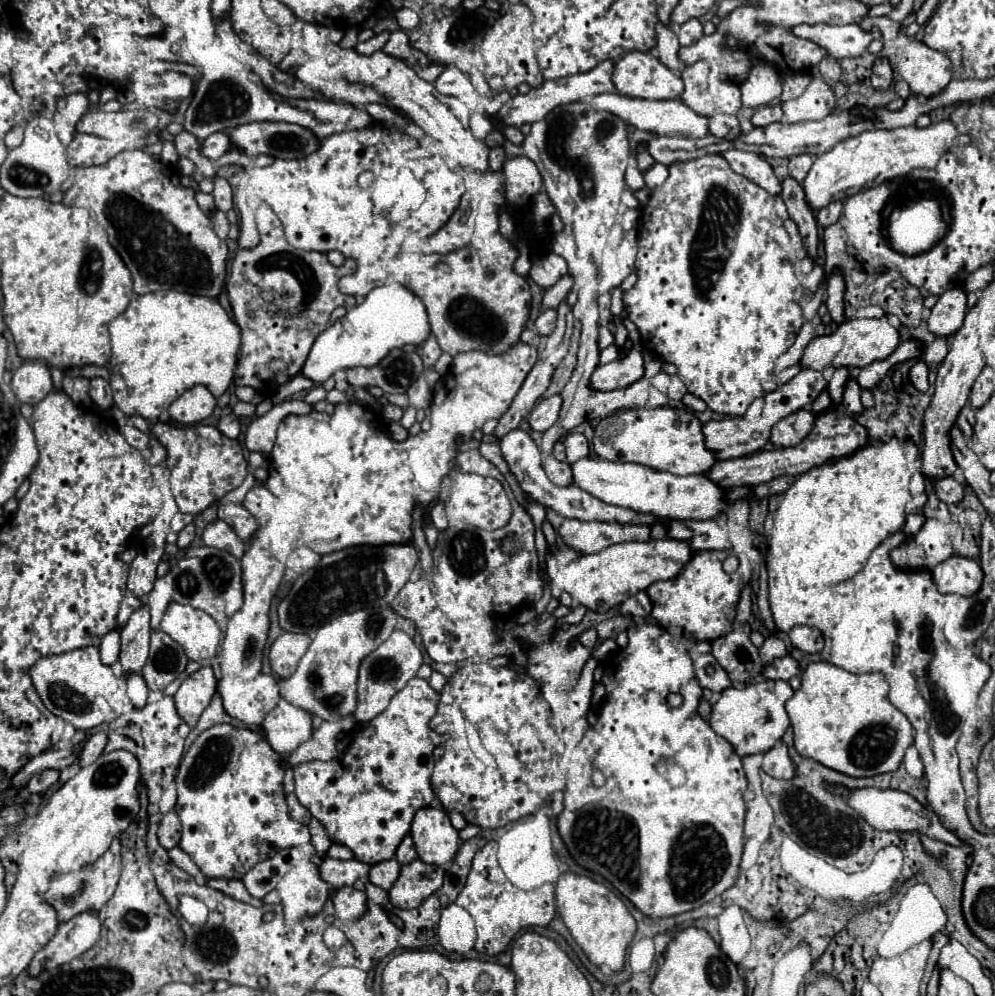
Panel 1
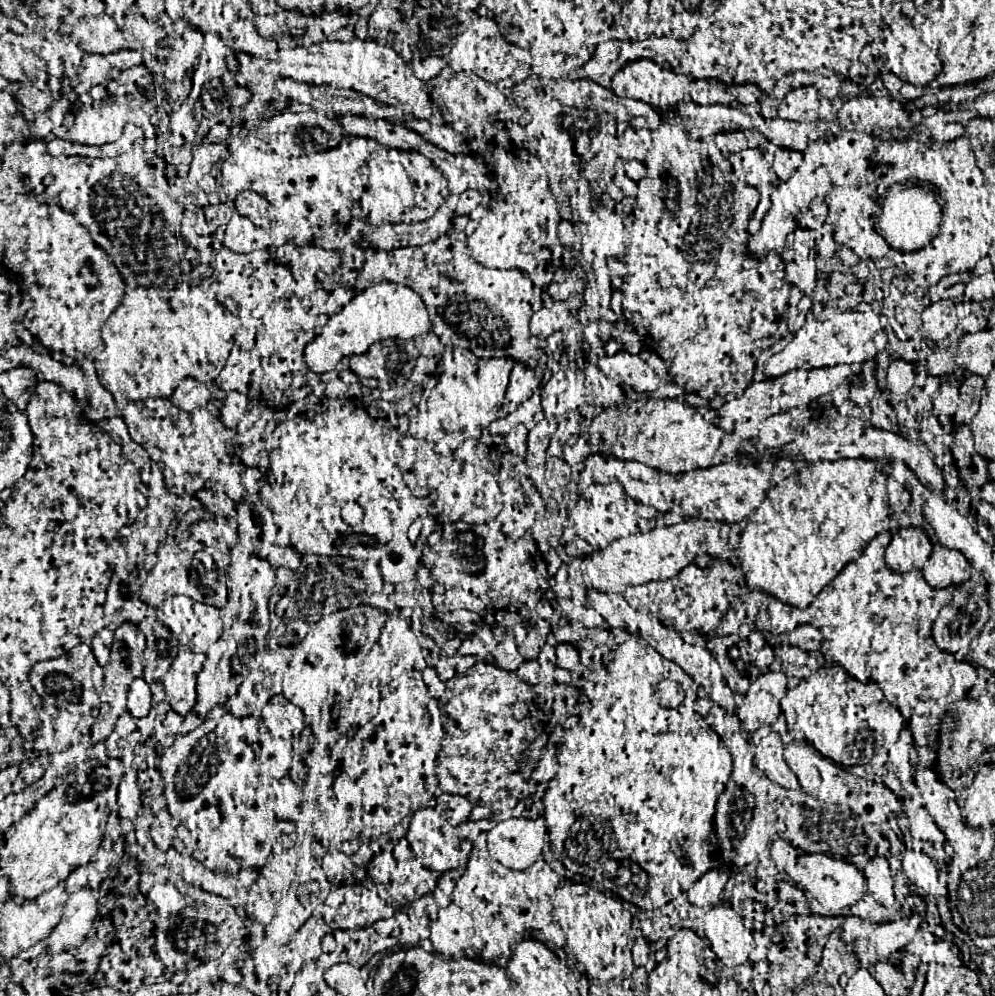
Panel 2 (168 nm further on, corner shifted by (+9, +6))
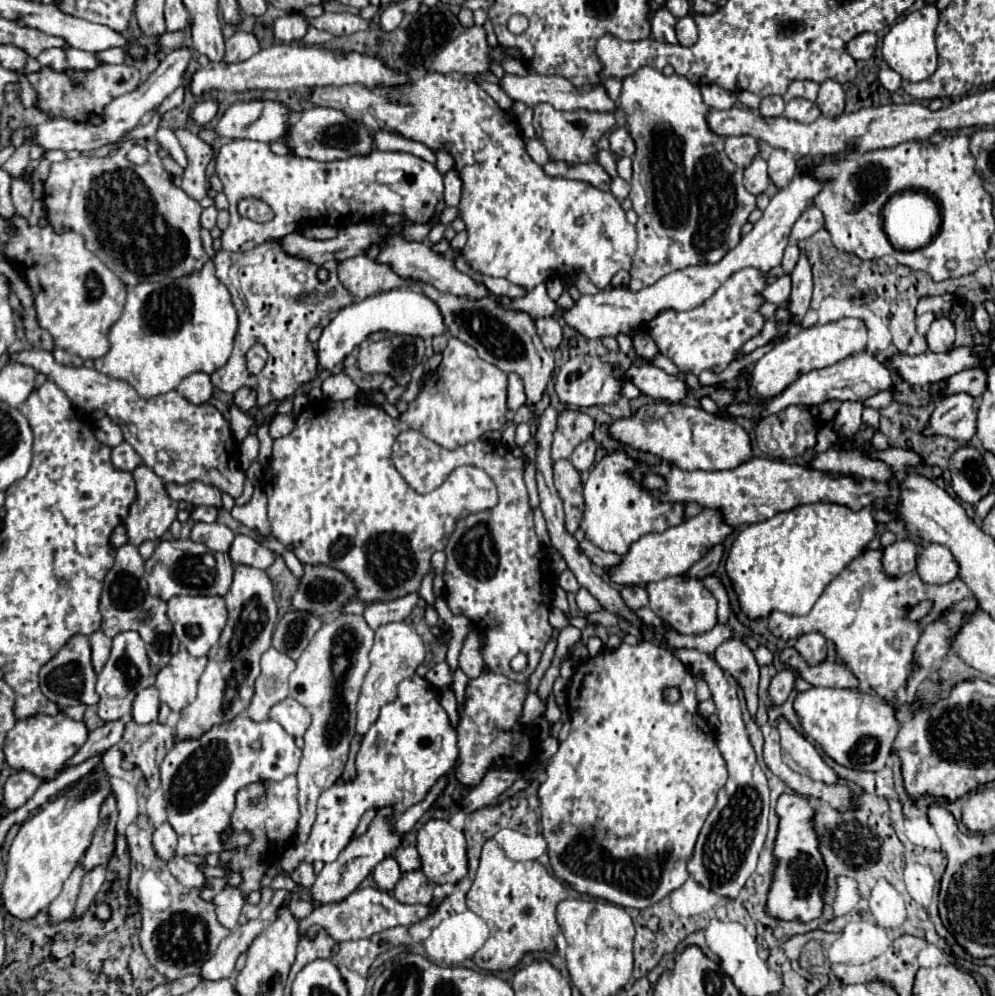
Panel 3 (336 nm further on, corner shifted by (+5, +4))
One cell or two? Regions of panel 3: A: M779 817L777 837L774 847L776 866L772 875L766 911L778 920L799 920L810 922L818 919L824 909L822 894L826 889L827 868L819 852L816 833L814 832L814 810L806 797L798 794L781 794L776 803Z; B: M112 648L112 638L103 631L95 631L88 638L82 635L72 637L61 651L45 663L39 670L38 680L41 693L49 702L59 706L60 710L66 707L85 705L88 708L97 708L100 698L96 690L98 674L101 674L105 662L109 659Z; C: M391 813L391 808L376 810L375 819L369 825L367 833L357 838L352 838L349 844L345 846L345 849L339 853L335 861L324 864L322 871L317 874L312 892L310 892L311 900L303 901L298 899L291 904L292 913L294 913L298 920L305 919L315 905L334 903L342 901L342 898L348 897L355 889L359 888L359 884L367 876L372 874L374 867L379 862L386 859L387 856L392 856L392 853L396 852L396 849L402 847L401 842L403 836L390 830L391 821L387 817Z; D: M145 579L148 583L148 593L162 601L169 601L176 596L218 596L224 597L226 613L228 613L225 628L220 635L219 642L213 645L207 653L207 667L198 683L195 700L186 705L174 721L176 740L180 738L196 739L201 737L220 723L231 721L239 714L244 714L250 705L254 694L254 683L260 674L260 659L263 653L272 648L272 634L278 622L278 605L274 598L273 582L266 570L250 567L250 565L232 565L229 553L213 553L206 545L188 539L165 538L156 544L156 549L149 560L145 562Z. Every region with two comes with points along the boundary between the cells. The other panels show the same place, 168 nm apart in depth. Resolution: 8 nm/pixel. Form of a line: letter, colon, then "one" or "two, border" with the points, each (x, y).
A: one
B: two, border (88, 638), (92, 666), (98, 673)
C: one
D: two, border (234, 566), (232, 581), (224, 596)

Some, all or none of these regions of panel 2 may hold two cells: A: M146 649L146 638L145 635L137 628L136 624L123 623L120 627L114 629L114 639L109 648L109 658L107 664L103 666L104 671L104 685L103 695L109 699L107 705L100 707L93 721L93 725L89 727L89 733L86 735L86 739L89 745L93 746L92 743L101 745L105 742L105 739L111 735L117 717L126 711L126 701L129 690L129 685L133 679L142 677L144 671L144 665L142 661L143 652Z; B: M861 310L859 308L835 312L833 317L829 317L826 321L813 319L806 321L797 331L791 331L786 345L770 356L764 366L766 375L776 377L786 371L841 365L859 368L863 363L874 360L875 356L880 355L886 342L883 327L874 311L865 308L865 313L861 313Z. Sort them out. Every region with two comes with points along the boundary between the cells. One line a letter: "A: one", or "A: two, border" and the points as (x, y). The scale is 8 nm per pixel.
A: one
B: one

